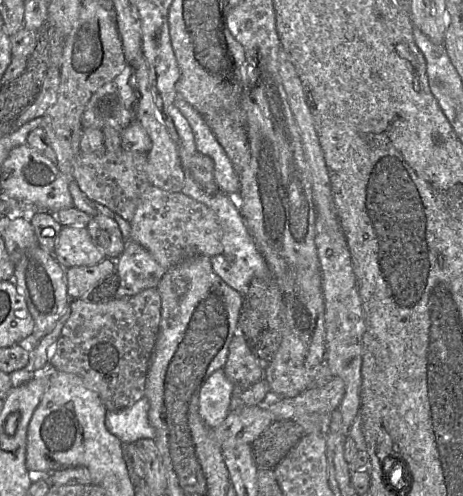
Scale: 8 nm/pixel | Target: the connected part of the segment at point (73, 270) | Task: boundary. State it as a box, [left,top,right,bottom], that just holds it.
[65,258,117,300]

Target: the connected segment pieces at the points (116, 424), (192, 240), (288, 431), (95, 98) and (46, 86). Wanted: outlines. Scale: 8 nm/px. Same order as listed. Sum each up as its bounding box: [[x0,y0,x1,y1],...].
[[106,396,156,444],[129,184,222,269],[252,420,304,469],[82,64,137,132],[11,65,60,130]]

